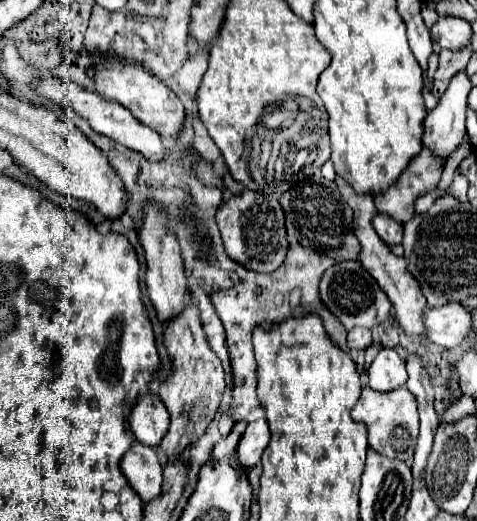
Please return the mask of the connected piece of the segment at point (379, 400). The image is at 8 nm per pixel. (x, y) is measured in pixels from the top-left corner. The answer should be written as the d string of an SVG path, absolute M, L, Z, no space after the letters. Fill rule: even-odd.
M364 385L360 399L352 409L352 419L364 421L368 425L368 443L374 451L386 457L406 461L408 465L412 463L412 455L418 439L418 401L404 385L388 393L380 393Z

